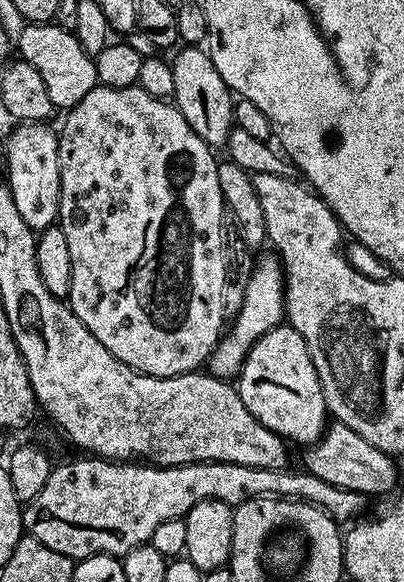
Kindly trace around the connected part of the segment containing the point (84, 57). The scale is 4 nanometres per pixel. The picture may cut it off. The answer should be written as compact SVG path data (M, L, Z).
M36 22L33 24L23 25L23 30L16 34L16 50L20 53L21 61L32 64L32 68L36 68L36 72L40 74L44 80L44 88L48 90L48 96L52 100L52 104L56 108L69 108L80 104L80 100L84 100L84 96L88 96L88 92L92 92L94 86L99 85L96 76L96 68L94 67L93 57L86 54L81 48L80 42L74 34L73 30L65 30L63 26L51 24L50 22Z

